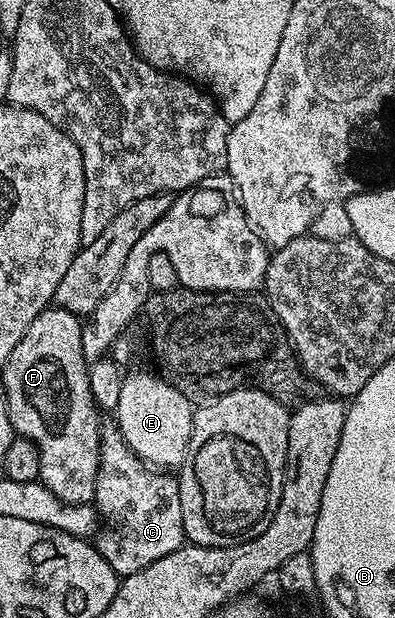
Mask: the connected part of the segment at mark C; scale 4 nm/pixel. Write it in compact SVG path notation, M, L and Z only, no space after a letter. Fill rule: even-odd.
M109 424L101 429L94 509L99 521L104 521L104 531L94 538L94 545L117 576L138 572L185 545L180 483L166 474L157 472L127 446L119 426Z

